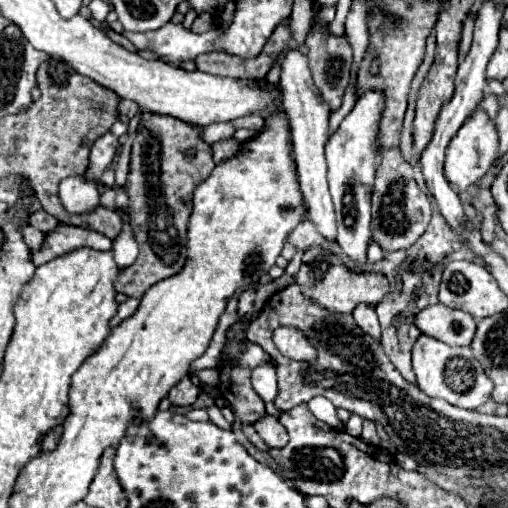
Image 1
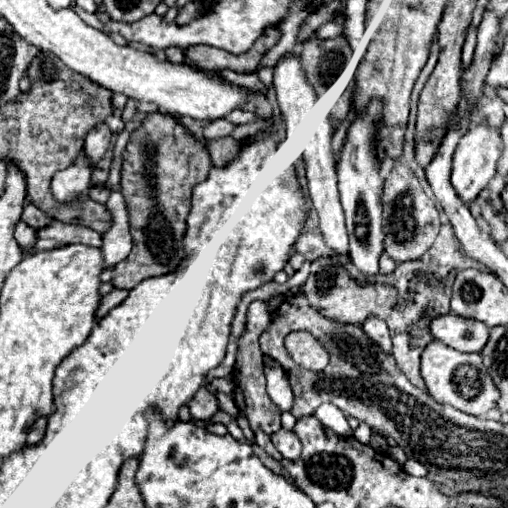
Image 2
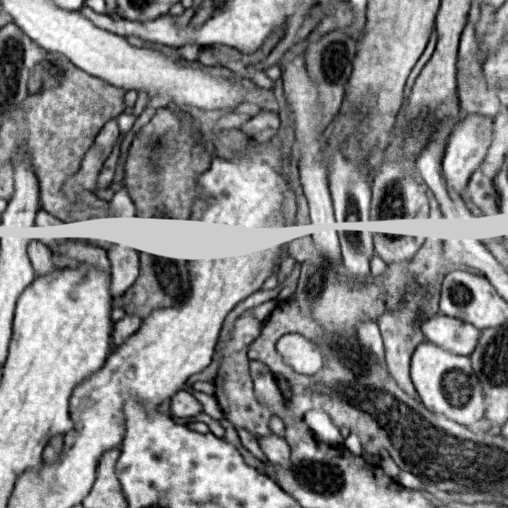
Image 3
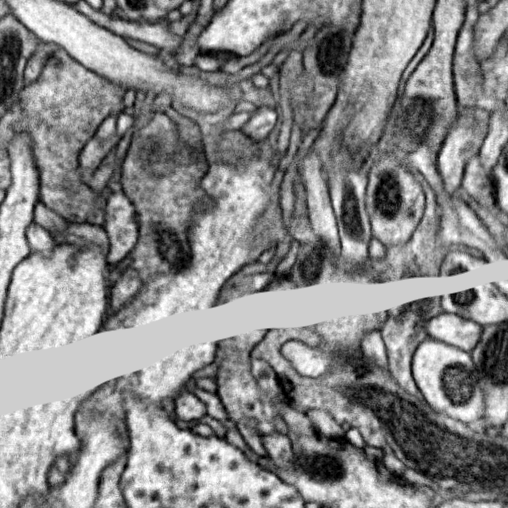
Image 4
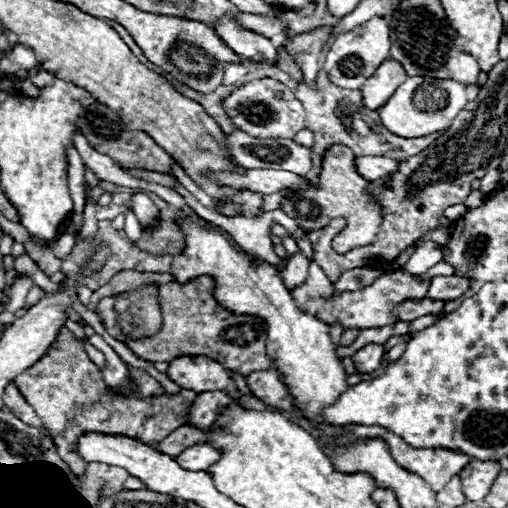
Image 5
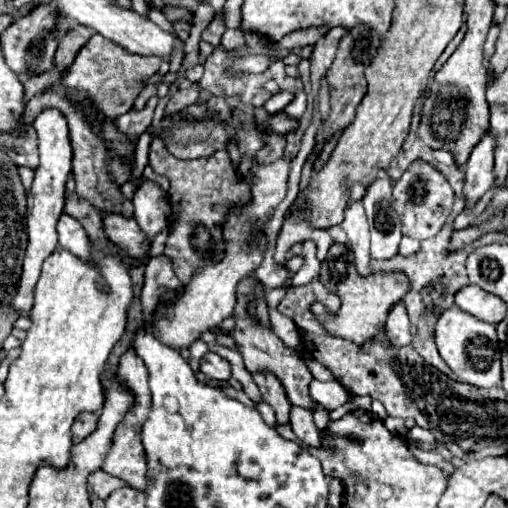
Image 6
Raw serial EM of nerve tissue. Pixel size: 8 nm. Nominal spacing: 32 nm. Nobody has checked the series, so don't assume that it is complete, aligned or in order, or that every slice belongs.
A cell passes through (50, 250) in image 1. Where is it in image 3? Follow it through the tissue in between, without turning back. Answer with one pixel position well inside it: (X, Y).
(74, 253)

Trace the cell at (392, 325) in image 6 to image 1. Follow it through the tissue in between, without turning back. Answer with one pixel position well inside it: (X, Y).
(366, 318)

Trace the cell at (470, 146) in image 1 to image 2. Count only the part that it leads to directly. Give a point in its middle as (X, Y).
(475, 163)

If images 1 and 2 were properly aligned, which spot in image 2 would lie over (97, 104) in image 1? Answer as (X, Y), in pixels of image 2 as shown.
(87, 97)

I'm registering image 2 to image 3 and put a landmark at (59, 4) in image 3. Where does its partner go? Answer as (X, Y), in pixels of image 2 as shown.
(49, 2)

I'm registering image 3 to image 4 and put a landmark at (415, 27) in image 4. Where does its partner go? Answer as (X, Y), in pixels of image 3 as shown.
(418, 32)

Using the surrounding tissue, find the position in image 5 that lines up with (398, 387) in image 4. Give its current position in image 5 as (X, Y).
(415, 155)

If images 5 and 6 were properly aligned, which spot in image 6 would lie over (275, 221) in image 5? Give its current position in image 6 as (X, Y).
(319, 238)

